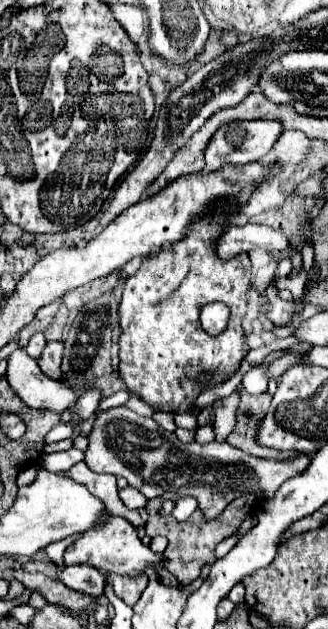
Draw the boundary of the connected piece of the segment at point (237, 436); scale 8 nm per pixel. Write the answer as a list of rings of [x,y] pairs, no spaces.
[[[237,386],[235,390],[239,394],[239,406],[237,406],[237,424],[233,432],[227,436],[227,442],[235,448],[241,448],[243,452],[259,458],[269,458],[269,460],[289,460],[295,458],[297,454],[293,452],[277,452],[273,448],[265,448],[257,444],[257,426],[261,418],[267,414],[269,406],[269,394],[261,396],[251,396],[243,390],[243,386]]]

